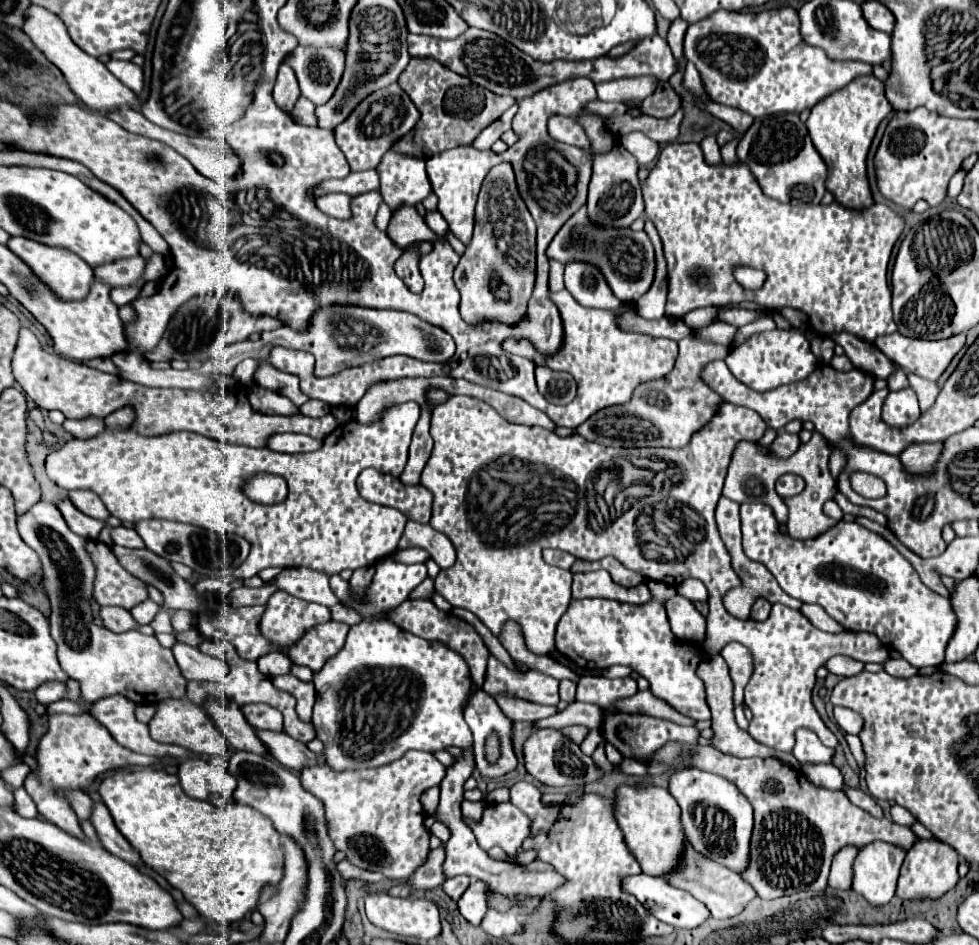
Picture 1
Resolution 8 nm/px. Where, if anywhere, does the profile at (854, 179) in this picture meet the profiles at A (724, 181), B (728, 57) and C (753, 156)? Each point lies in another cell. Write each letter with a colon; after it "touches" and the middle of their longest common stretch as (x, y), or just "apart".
A: touches (852, 207)
B: touches (841, 87)
C: touches (819, 154)

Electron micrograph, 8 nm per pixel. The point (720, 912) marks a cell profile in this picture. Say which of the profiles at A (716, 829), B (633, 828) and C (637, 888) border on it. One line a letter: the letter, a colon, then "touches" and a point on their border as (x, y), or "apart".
A: touches (713, 860)
B: touches (680, 864)
C: touches (690, 894)

